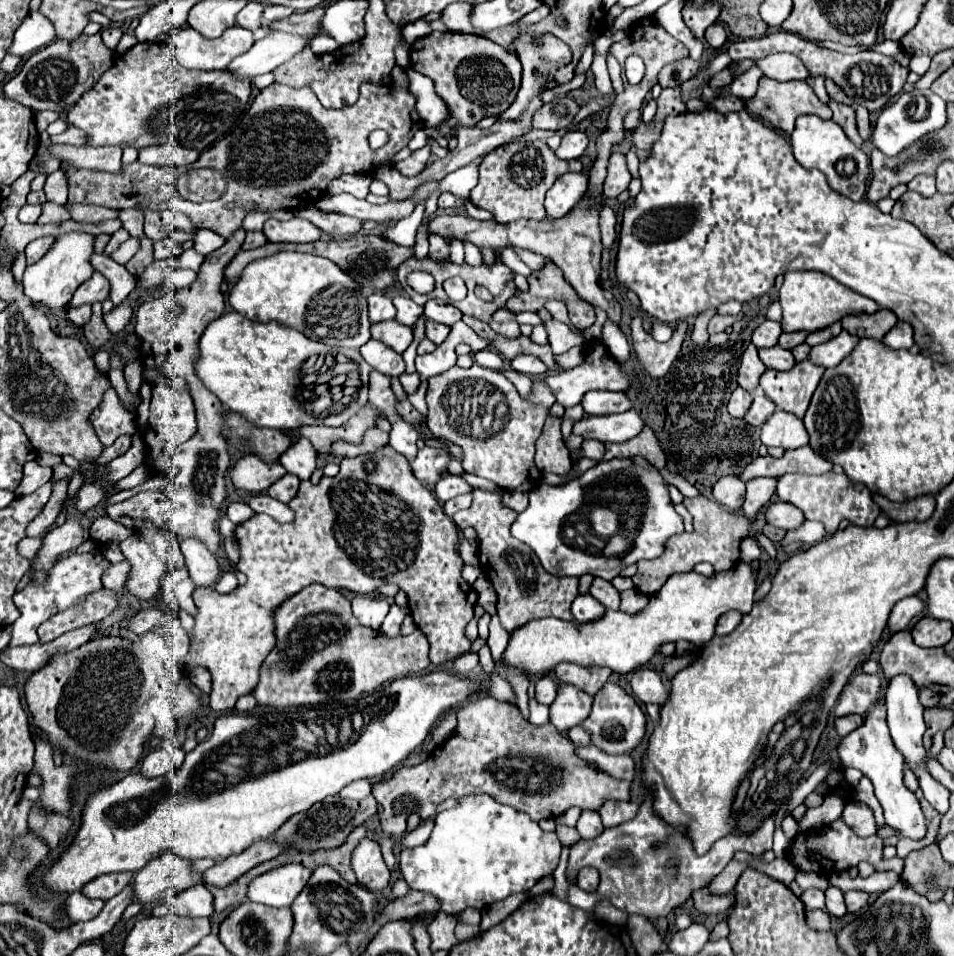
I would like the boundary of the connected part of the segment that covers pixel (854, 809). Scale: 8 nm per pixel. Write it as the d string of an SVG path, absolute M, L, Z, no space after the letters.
M849 802L841 814L841 820L861 838L865 836L873 836L875 834L875 820L873 820L873 812L867 804L861 802Z

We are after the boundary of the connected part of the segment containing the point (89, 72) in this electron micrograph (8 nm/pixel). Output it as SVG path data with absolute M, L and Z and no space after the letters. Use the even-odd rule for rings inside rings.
M81 34L77 40L55 40L43 50L37 50L21 64L21 72L5 82L3 92L9 100L17 100L33 110L67 110L85 92L89 92L105 70L113 64L113 50L109 50L101 36Z

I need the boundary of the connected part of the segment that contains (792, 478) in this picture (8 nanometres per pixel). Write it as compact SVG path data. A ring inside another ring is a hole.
M785 474L777 480L777 492L781 502L791 502L805 512L807 520L817 520L825 524L827 534L835 534L839 522L847 518L857 526L873 526L875 518L879 516L879 506L871 500L871 492L867 486L853 484L845 478L845 474L821 474L821 476L801 476L801 474Z

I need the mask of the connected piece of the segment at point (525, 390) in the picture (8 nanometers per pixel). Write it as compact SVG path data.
M503 370L503 374L515 384L515 388L519 390L519 394L521 394L521 398L529 398L531 396L531 392L533 392L533 382L531 382L531 378L529 376L525 376L525 374L521 374L521 372L515 372L515 370Z

